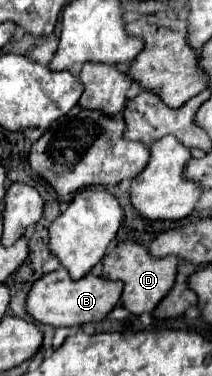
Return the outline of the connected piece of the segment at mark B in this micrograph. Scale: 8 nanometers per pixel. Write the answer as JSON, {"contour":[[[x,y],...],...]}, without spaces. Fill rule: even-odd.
{"contour":[[[66,268],[54,270],[44,274],[40,280],[34,282],[28,294],[28,312],[42,324],[52,326],[82,326],[88,322],[104,320],[106,314],[116,306],[122,294],[122,282],[110,282],[102,276],[94,276],[92,272],[86,274],[82,280],[72,280]]]}

